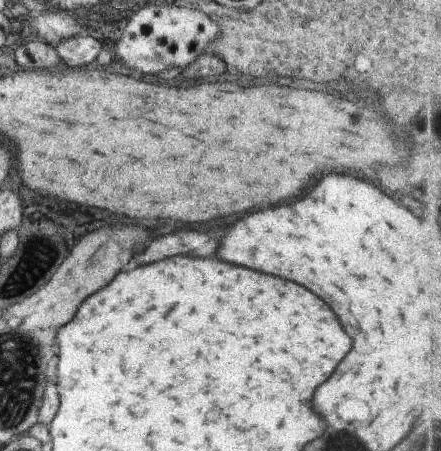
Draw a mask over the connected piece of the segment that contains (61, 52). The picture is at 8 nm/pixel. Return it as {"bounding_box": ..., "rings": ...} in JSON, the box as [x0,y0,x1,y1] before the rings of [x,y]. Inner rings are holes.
{"bounding_box":[53,35,99,68],"rings":[[[89,35],[71,36],[61,40],[59,44],[53,45],[57,56],[63,60],[63,64],[67,64],[69,68],[77,68],[77,66],[85,66],[89,62],[95,60],[98,56],[99,42],[97,39]]]}

